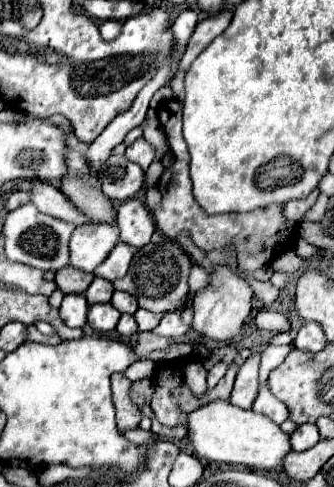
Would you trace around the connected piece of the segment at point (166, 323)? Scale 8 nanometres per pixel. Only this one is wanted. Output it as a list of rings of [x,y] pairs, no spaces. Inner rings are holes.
[[[166,313],[162,315],[158,327],[154,329],[156,335],[164,335],[164,337],[182,337],[190,327],[182,321],[182,317],[178,313]]]

